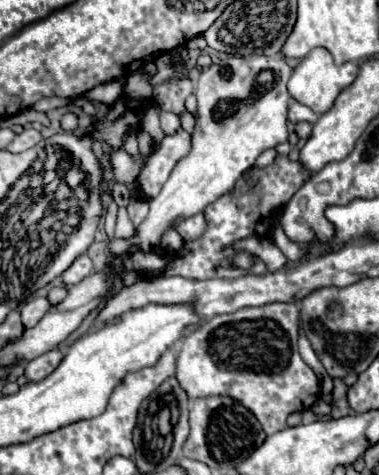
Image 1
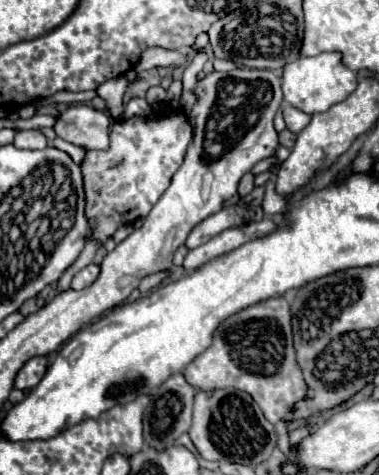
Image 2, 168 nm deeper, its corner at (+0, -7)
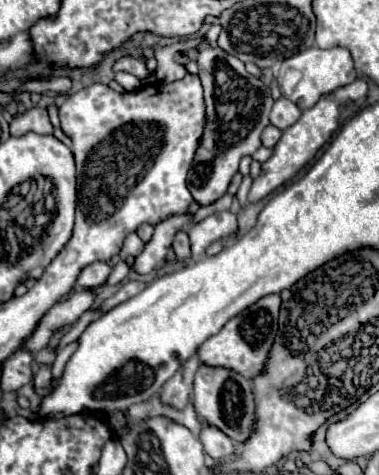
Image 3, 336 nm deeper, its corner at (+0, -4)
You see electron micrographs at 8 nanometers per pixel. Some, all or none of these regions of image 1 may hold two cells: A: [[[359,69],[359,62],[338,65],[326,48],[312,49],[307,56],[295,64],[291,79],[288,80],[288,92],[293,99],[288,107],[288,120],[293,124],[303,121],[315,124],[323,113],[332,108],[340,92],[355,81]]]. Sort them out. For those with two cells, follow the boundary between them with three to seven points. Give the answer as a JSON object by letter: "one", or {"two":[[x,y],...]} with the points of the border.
{"A":{"two":[[293,100],[307,105],[319,116]]}}

